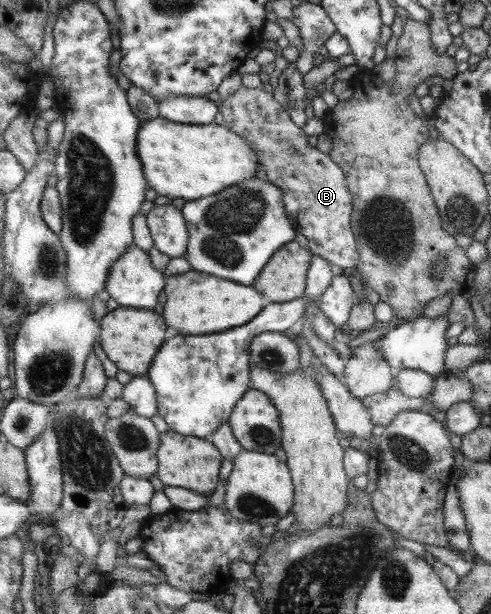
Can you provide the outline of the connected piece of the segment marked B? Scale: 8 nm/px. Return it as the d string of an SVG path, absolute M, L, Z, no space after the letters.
M242 86L238 94L223 100L221 114L224 127L250 142L265 167L267 178L282 190L286 211L297 231L307 238L309 250L345 272L360 268L361 251L351 226L354 196L350 194L345 171L329 154L308 143L306 133L294 124L273 92Z

